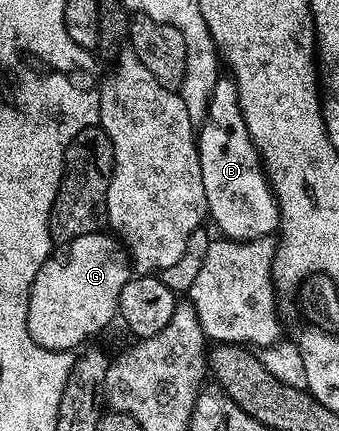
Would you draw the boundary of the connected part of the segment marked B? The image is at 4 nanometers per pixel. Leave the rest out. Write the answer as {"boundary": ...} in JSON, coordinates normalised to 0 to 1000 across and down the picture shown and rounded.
{"boundary":[[[649,179],[637,188],[637,206],[625,206],[608,269],[578,304],[578,329],[590,364],[590,411],[602,411],[602,457],[617,515],[631,515],[655,534],[646,538],[678,557],[743,557],[761,545],[811,543],[820,536],[820,469],[796,434],[796,418],[785,411],[773,367],[732,309],[732,290],[720,290],[702,209],[687,183]]]}

